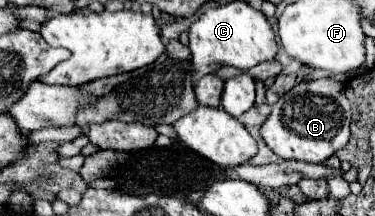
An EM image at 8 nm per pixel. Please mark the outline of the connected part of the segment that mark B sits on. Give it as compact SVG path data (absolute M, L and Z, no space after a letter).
M316 79L296 83L288 93L272 105L270 115L260 127L264 143L282 159L324 163L330 155L342 149L350 137L350 101L344 95L342 81Z

